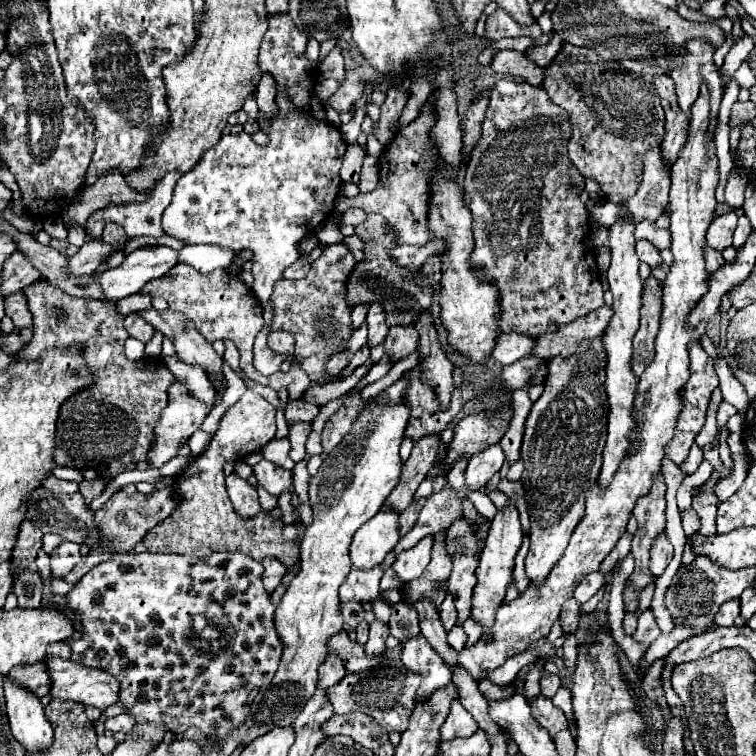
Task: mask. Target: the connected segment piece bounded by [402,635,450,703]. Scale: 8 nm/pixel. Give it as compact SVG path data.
M422 635L402 645L402 663L410 673L416 673L422 679L416 691L416 703L426 703L436 689L450 683L450 669L442 657L430 649L430 643Z

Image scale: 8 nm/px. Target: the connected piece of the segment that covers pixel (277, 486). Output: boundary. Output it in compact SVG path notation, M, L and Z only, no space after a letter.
M260 461L252 469L260 485L274 497L278 497L282 491L286 491L292 485L292 473L270 461Z

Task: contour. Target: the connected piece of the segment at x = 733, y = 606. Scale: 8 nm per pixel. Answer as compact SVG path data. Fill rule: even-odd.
M730 599L730 601L726 601L720 607L720 611L716 613L714 621L720 627L730 627L730 625L734 625L734 621L736 621L738 615L740 615L740 599Z

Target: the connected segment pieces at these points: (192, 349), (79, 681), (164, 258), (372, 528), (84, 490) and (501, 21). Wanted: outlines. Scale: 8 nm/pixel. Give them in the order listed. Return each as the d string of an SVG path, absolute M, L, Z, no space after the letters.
M154 309L140 311L140 315L154 325L154 329L162 331L166 337L172 339L176 357L184 363L194 363L210 371L210 379L214 383L218 399L226 393L226 379L222 373L222 357L212 349L212 345L194 329L194 323L186 319L182 313L164 311L158 313Z
M46 657L44 665L52 681L52 699L70 699L84 705L94 705L98 709L106 709L118 701L118 681L100 669L74 665L72 661L60 657Z
M170 247L136 249L126 255L122 265L106 271L96 271L92 277L96 283L100 283L100 289L108 301L118 301L138 293L146 281L168 273L178 263L176 255L178 253Z
M380 511L366 521L352 539L350 559L354 569L374 569L398 543L398 515L392 511Z
M98 479L98 481L82 481L82 483L80 483L80 493L82 493L82 497L84 497L84 505L86 505L86 507L90 507L92 499L96 499L102 491L104 491L102 479Z
M496 9L486 19L486 39L490 39L490 41L498 41L504 37L522 37L522 35L530 35L530 37L538 39L542 35L542 31L538 25L530 25L530 27L518 25L504 9Z

